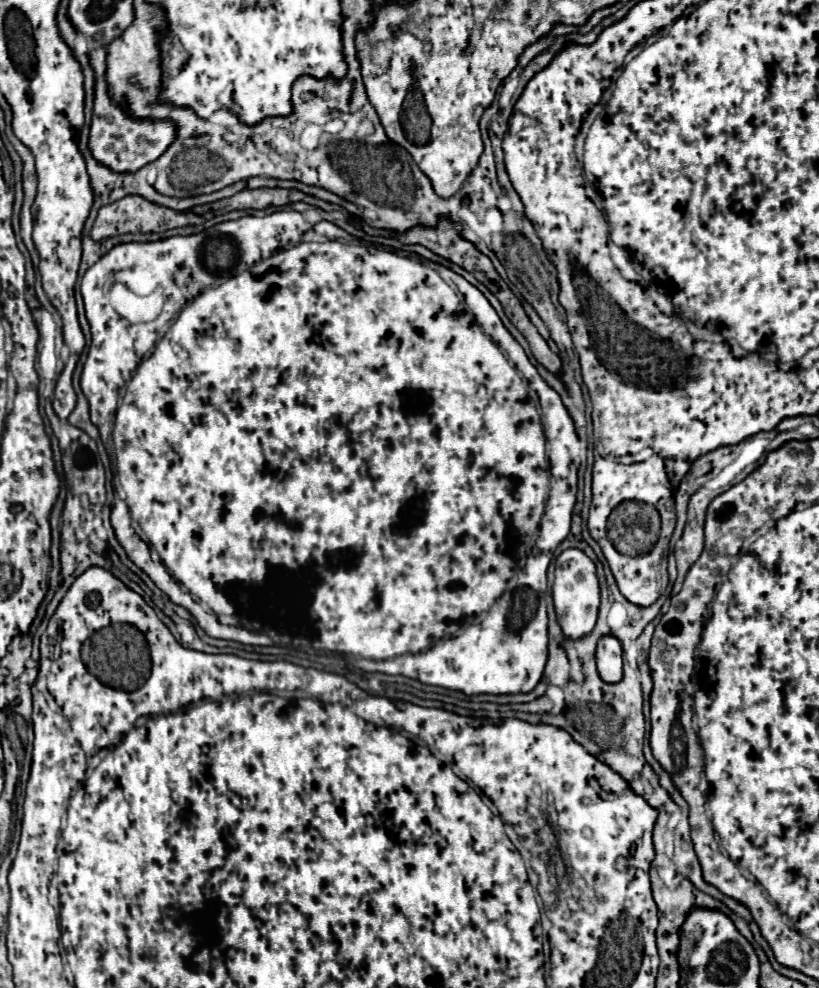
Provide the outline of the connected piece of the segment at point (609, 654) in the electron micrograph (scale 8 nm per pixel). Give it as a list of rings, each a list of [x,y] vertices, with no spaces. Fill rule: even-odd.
[[[604,636],[598,642],[596,648],[596,662],[598,662],[598,674],[604,682],[616,684],[622,680],[624,670],[622,670],[622,646],[618,638],[614,636]]]

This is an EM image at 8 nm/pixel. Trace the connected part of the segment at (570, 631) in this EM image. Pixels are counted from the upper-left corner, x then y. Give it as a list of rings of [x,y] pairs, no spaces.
[[[568,548],[556,558],[556,580],[552,586],[554,592],[554,608],[558,616],[558,624],[570,640],[580,640],[588,636],[598,620],[600,606],[600,586],[596,576],[594,562],[578,548]]]

